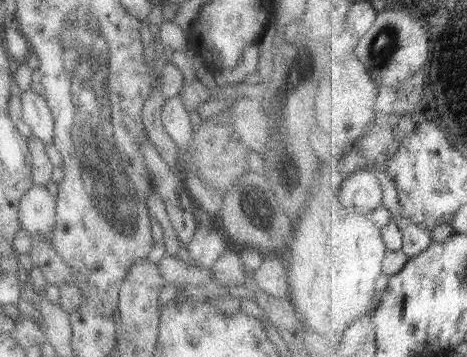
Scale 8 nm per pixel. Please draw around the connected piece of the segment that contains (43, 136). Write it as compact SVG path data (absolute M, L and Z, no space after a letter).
M32 89L19 94L20 118L28 126L32 137L43 144L51 143L53 120L45 100Z

